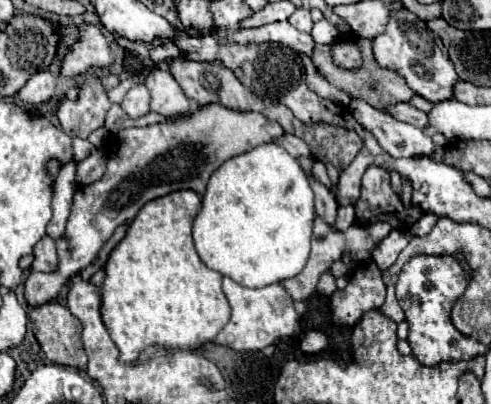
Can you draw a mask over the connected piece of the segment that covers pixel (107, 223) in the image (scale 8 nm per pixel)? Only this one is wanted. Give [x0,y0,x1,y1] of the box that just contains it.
[26,104,284,306]

